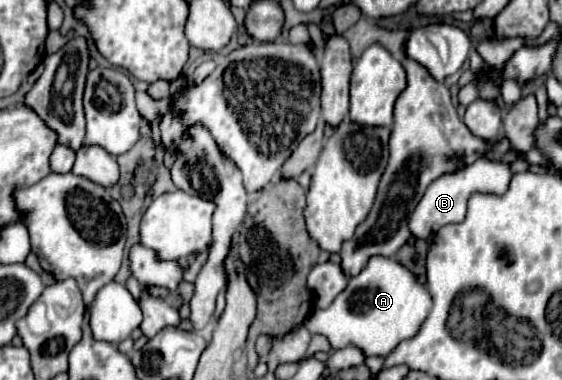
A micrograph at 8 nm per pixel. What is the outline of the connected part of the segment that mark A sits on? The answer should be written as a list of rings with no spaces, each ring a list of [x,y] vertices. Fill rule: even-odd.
[[[372,256],[368,266],[354,278],[336,300],[324,308],[314,310],[304,326],[312,334],[324,334],[334,350],[346,348],[348,342],[358,346],[366,356],[388,356],[398,342],[412,338],[432,308],[432,298],[426,286],[418,284],[414,274],[392,258]]]

